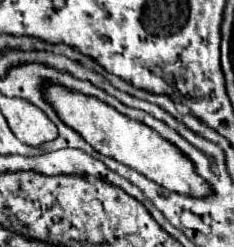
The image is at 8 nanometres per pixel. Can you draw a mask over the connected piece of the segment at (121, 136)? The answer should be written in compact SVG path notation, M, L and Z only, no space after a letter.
M51 84L45 88L45 98L53 104L59 118L67 126L77 130L99 154L115 158L117 162L137 170L139 174L147 176L149 180L161 184L163 188L171 190L171 192L199 196L199 198L209 194L209 186L203 182L201 176L195 174L193 162L189 158L185 158L183 154L179 154L179 150L171 142L161 138L149 126L119 114L115 108L111 108L91 96L85 96L79 92L69 92L67 88L57 86L57 84Z

